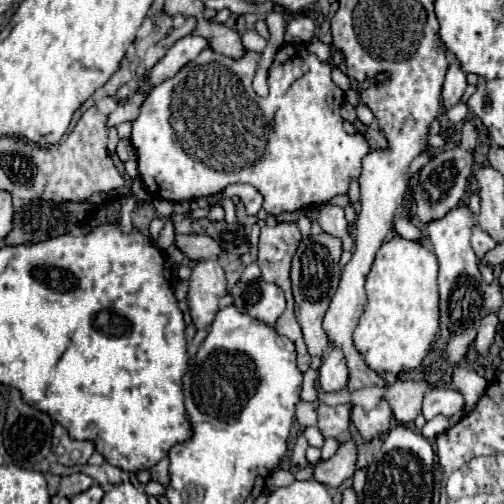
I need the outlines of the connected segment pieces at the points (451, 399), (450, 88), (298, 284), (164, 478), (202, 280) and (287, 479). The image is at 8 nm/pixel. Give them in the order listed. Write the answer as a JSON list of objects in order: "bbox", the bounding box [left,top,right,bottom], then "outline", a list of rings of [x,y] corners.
[{"bbox":[423,388,465,420],"outline":[[[433,388],[423,398],[423,416],[427,420],[431,420],[439,414],[453,416],[453,414],[461,414],[463,406],[465,406],[465,400],[457,390]]]},{"bbox":[443,60,467,108],"outline":[[[451,60],[449,64],[449,70],[447,70],[447,76],[445,76],[445,84],[443,84],[443,106],[445,108],[451,108],[453,104],[457,104],[463,96],[467,88],[467,80],[465,80],[465,72],[461,70],[461,64],[459,60]]]},{"bbox":[291,234,341,356],"outline":[[[329,234],[303,238],[293,256],[291,282],[293,282],[293,296],[295,296],[295,316],[303,330],[303,340],[311,356],[323,356],[325,348],[329,346],[329,338],[321,322],[339,284],[339,276],[341,276],[339,256],[341,256],[341,240]]]},{"bbox":[149,458,169,486],"outline":[[[163,458],[159,464],[155,464],[149,472],[151,472],[151,480],[157,480],[165,486],[169,484],[169,460],[167,458]]]},{"bbox":[187,260,227,328],"outline":[[[201,260],[193,268],[189,282],[187,302],[191,318],[197,328],[209,328],[219,310],[219,296],[227,292],[225,270],[217,260]]]},{"bbox":[265,468,295,492],"outline":[[[277,468],[265,479],[265,491],[273,492],[277,488],[292,484],[294,481],[295,477],[291,471]]]}]

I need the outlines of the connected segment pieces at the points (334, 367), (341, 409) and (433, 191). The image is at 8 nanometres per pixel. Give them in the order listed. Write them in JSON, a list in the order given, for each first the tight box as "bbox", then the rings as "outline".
[{"bbox":[319,348,349,392],"outline":[[[331,348],[319,368],[321,390],[337,392],[347,386],[347,378],[349,378],[349,370],[345,364],[345,354],[341,352],[341,348]]]},{"bbox":[319,404,351,442],"outline":[[[351,404],[341,406],[319,406],[319,430],[325,438],[335,436],[339,442],[345,442],[351,438],[349,432],[349,416],[351,416]]]},{"bbox":[413,120,477,224],"outline":[[[471,120],[465,122],[463,126],[463,136],[461,136],[461,144],[457,144],[451,150],[445,150],[441,154],[437,154],[429,164],[425,164],[419,170],[419,178],[417,178],[417,186],[413,190],[415,202],[417,202],[417,216],[423,224],[443,218],[449,210],[453,210],[461,196],[465,194],[467,188],[467,178],[471,174],[471,166],[473,166],[473,148],[477,142],[477,132]]]}]

